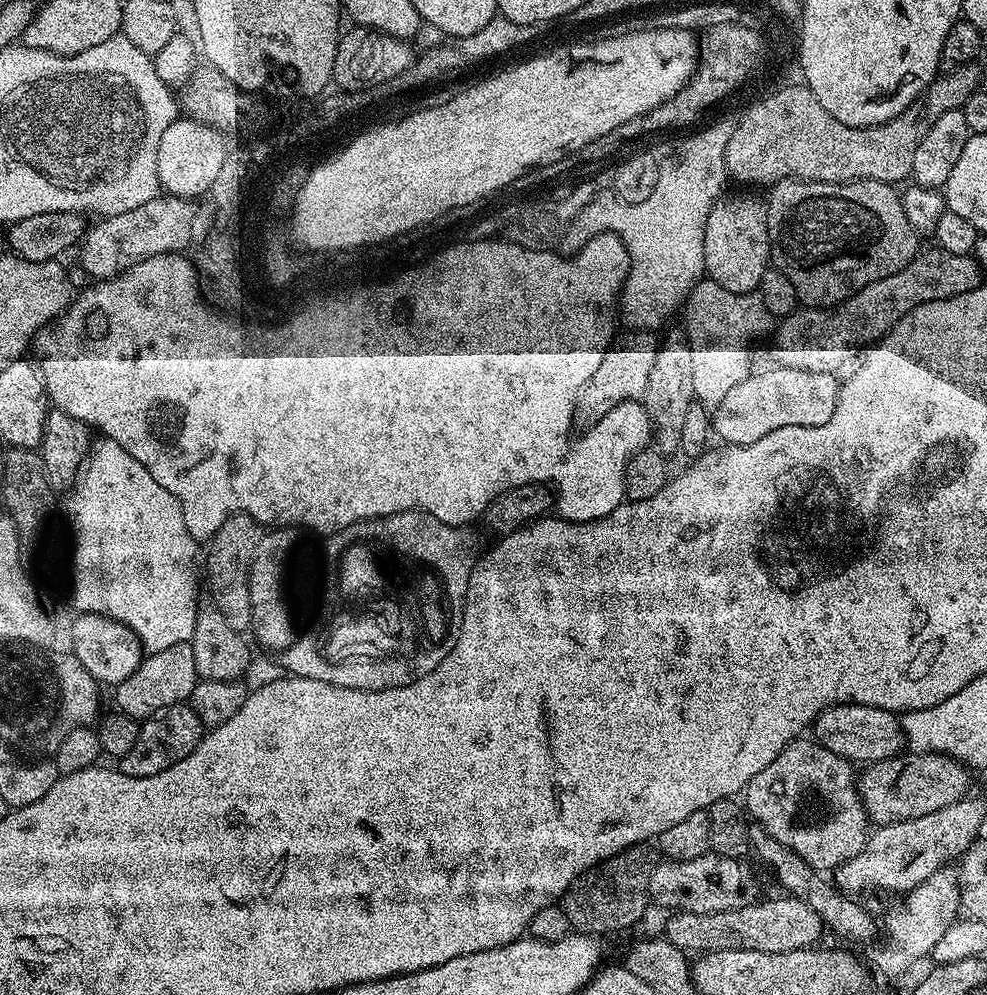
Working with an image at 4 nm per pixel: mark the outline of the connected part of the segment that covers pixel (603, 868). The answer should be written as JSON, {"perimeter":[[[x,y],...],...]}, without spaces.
{"perimeter":[[[648,846],[627,848],[582,873],[562,897],[569,929],[600,938],[603,932],[624,932],[634,927],[650,908],[648,883],[658,863],[651,851]]]}

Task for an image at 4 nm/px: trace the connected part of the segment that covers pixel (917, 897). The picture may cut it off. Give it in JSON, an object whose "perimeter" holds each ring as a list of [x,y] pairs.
{"perimeter":[[[945,866],[939,868],[926,882],[912,889],[903,897],[904,900],[897,908],[888,912],[888,917],[882,920],[882,932],[888,935],[888,941],[880,952],[876,964],[884,972],[904,972],[908,964],[915,960],[931,957],[934,946],[950,930],[950,926],[956,923],[960,906],[960,882],[955,867]]]}

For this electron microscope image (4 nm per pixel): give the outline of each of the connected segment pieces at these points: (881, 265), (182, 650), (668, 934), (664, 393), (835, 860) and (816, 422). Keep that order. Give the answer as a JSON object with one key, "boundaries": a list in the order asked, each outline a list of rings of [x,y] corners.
{"boundaries":[[[[779,180],[766,196],[771,263],[790,280],[797,301],[810,308],[835,308],[857,288],[865,288],[878,278],[898,274],[921,251],[914,226],[906,220],[900,192],[877,180],[850,180],[846,184],[813,184]]],[[[191,643],[170,646],[170,650],[158,650],[145,655],[134,674],[130,674],[130,678],[126,678],[121,684],[115,685],[115,707],[137,722],[143,722],[166,706],[191,701],[197,679]]],[[[780,894],[777,900],[747,904],[745,908],[731,908],[725,912],[694,914],[676,912],[664,924],[663,939],[685,954],[703,954],[718,950],[758,950],[766,954],[786,954],[790,950],[810,948],[826,932],[818,913],[806,902],[789,894]]],[[[676,332],[669,334],[669,344],[664,344],[655,349],[650,378],[647,379],[646,390],[640,399],[652,420],[657,449],[666,456],[672,453],[675,455],[679,451],[686,411],[688,406],[696,400],[694,378],[692,377],[694,374],[692,351],[688,349],[681,333]]],[[[804,739],[792,740],[782,750],[782,754],[778,754],[778,758],[774,758],[774,762],[766,766],[766,770],[758,770],[758,774],[754,774],[754,778],[748,783],[742,800],[745,800],[743,803],[746,805],[747,815],[783,847],[800,855],[818,870],[838,869],[866,846],[870,835],[870,821],[860,801],[858,776],[855,771],[852,773],[853,765],[838,754],[831,753],[815,739]]],[[[784,365],[775,366],[772,370],[752,372],[742,382],[738,382],[722,398],[720,405],[711,413],[711,431],[721,436],[725,445],[749,444],[758,442],[758,438],[766,438],[774,430],[782,430],[782,426],[826,426],[836,409],[839,392],[839,379],[835,373],[814,374],[813,371],[794,370]]]]}

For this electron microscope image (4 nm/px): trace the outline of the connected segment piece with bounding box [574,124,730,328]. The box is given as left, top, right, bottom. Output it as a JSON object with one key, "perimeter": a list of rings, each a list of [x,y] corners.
{"perimeter":[[[712,124],[696,132],[684,144],[676,164],[661,167],[650,198],[641,204],[621,204],[611,194],[597,195],[576,217],[574,227],[580,242],[587,242],[601,232],[612,232],[628,251],[628,276],[618,297],[618,308],[632,328],[656,328],[672,311],[685,303],[686,297],[705,275],[703,260],[703,235],[706,234],[707,216],[725,191],[724,180],[729,179],[724,166],[724,146],[730,135],[729,125]]]}

